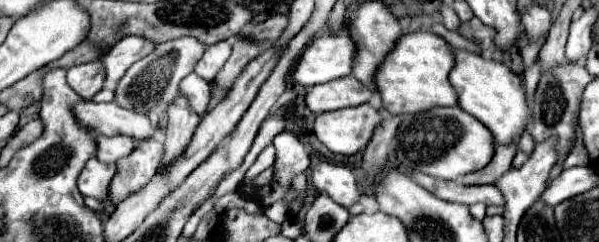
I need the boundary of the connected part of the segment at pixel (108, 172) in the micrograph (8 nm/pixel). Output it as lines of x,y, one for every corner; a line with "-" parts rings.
91,158
77,178
79,192
83,196
97,198
99,202
107,202
107,190
111,186
113,176
115,176
115,166
101,164
97,158

